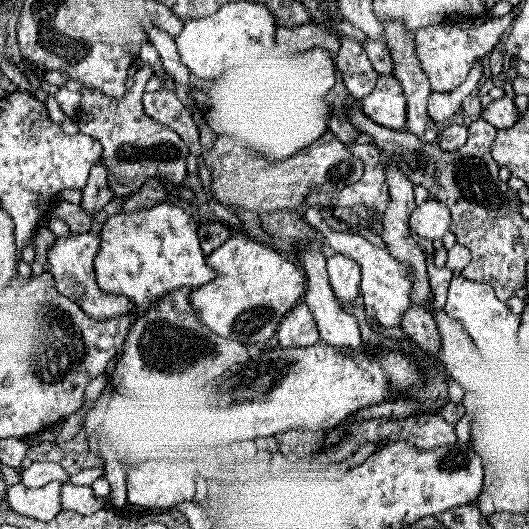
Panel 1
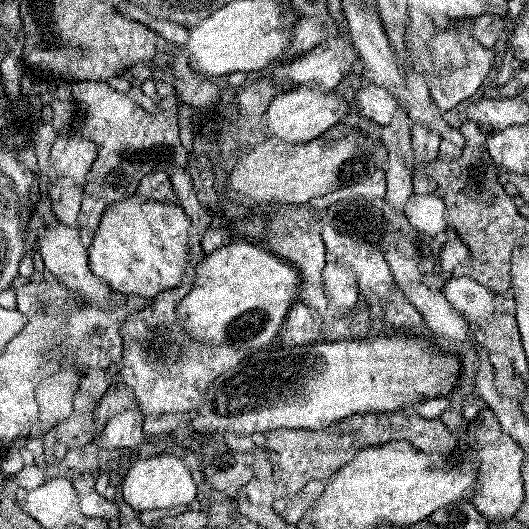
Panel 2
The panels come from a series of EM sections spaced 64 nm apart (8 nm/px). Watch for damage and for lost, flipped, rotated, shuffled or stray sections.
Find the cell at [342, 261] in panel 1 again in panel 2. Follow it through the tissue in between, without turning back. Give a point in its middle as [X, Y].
[340, 286]

